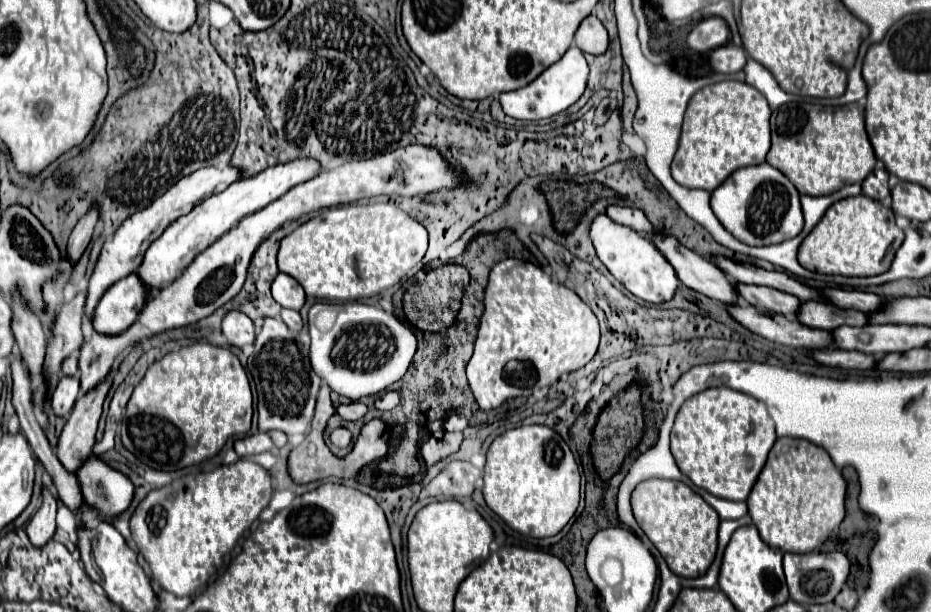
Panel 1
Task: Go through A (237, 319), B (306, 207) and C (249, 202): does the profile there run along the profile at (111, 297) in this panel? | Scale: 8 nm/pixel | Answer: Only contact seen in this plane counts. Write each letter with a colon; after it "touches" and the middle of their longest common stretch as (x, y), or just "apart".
A: apart
B: touches (129, 325)
C: touches (144, 280)

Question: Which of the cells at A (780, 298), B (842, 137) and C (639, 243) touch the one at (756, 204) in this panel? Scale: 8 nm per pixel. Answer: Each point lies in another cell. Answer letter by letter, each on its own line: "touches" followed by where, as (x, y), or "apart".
A: apart
B: touches (784, 175)
C: apart

